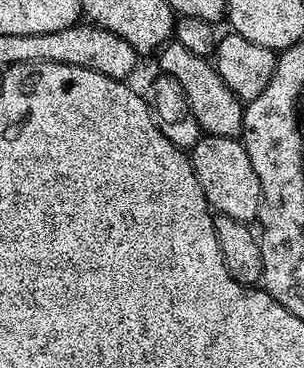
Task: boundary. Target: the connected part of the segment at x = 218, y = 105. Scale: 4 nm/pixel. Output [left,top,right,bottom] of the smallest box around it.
[159,41,245,137]

